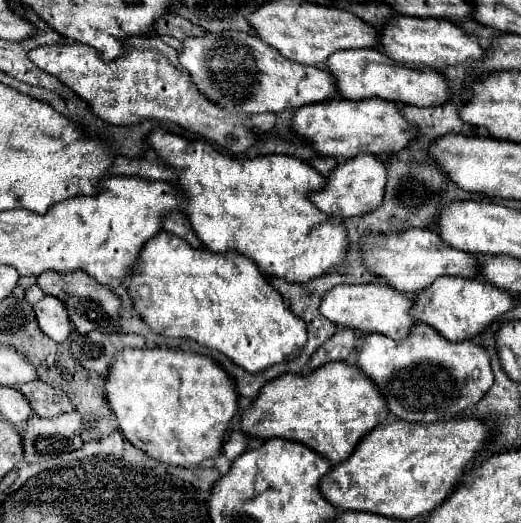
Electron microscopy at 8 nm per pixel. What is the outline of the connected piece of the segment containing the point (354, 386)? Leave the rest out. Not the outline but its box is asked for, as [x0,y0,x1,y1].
[242,361,388,465]

